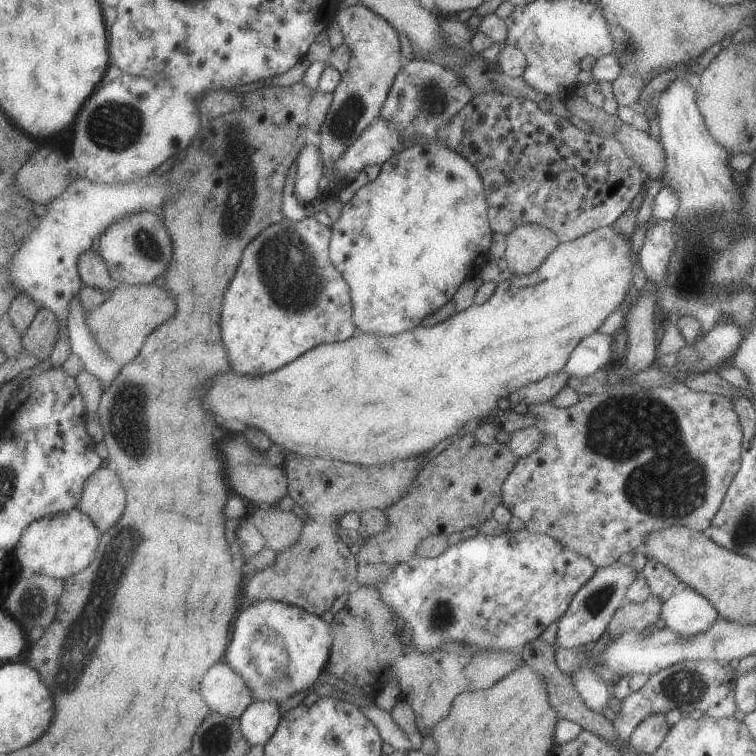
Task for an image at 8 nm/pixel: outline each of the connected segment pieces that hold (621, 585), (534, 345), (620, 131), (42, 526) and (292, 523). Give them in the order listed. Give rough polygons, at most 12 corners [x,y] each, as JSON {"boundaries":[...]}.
{"boundaries":[[[631,564],[597,567],[558,618],[557,645],[597,641],[628,586]],[[612,225],[441,324],[359,331],[211,410],[303,457],[425,455],[627,306]],[[625,123],[613,136],[647,180],[662,178],[658,140]],[[79,507],[32,522],[20,568],[65,580],[96,557],[102,532]],[[256,506],[248,519],[278,553],[297,544],[303,517],[277,506]]]}

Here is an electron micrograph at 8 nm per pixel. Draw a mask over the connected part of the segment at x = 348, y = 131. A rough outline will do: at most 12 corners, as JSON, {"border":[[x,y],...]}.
{"border":[[367,5],[335,21],[352,65],[319,132],[324,167],[382,116],[406,63],[398,30]]}

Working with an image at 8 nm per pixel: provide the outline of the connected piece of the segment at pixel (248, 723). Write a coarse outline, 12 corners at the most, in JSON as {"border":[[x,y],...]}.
{"border":[[259,700],[240,718],[252,746],[266,746],[280,725],[279,701]]}

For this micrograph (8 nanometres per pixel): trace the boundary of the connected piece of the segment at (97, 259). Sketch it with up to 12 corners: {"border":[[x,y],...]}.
{"border":[[86,250],[78,265],[85,284],[115,290],[110,266],[100,252]]}

